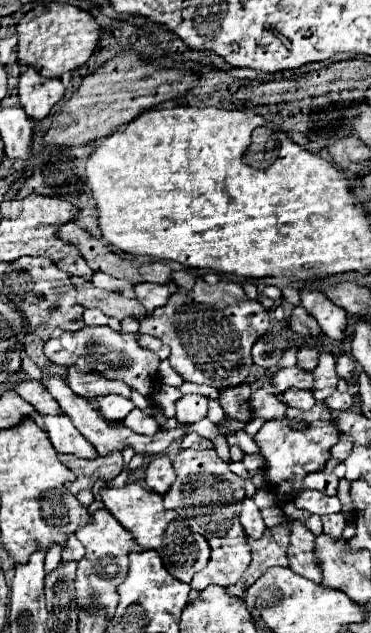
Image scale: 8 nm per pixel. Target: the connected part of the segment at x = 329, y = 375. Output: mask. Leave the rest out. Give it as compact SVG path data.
M321 352L319 362L313 370L315 382L313 382L313 396L315 400L325 400L329 394L335 392L337 388L337 372L335 372L335 356L331 352Z

